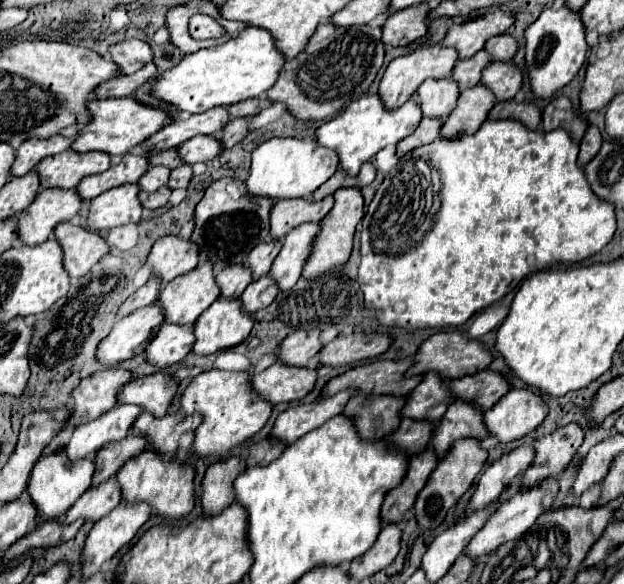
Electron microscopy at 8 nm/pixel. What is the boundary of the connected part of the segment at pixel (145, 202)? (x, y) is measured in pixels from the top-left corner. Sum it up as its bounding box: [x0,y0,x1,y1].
[140,185,170,209]

